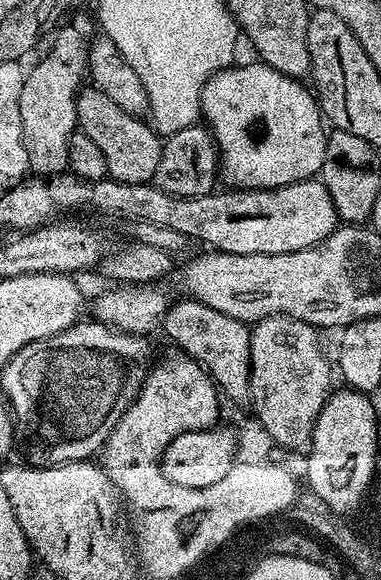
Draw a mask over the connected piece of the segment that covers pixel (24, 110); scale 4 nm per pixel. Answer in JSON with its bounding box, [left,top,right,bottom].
[21,16,97,178]

